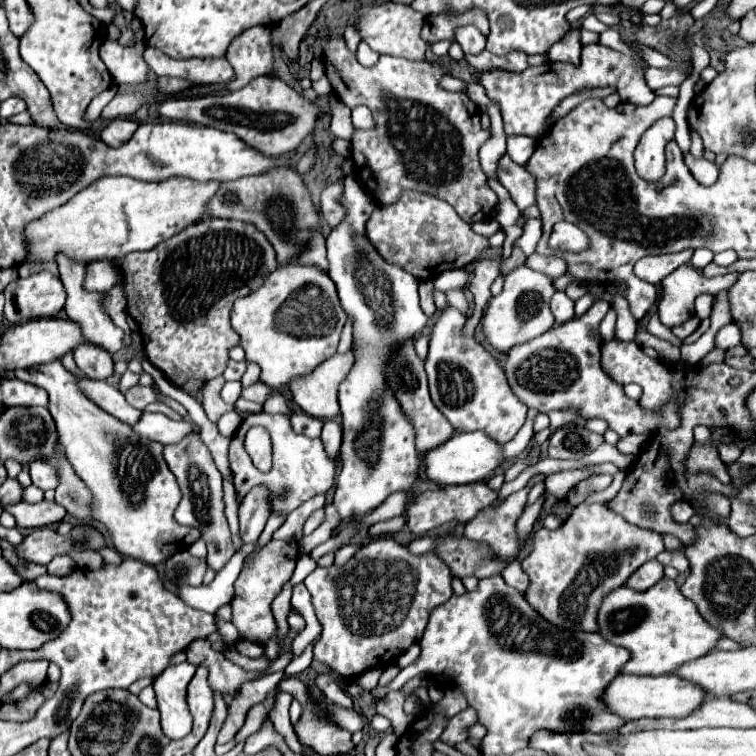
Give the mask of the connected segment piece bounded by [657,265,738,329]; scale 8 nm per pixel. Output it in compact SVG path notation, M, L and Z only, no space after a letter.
M689 265L679 267L661 283L663 293L661 293L659 305L657 305L659 321L663 325L667 325L669 329L681 325L683 321L687 321L691 317L693 301L697 295L701 295L701 293L717 295L719 291L729 289L731 283L737 281L737 278L738 273L728 273L709 279L709 277L697 273Z

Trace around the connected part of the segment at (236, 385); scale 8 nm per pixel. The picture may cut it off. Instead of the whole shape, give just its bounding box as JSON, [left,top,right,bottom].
[221,381,241,405]

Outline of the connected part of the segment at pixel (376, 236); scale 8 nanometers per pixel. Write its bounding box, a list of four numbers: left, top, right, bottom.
[367,191,489,281]

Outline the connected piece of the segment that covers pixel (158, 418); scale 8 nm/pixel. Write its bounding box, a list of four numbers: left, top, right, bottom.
[133,411,193,445]

